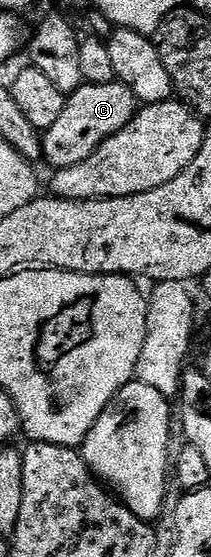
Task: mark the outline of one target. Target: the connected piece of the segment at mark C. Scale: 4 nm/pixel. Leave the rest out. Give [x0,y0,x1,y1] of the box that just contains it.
[42,80,140,170]

